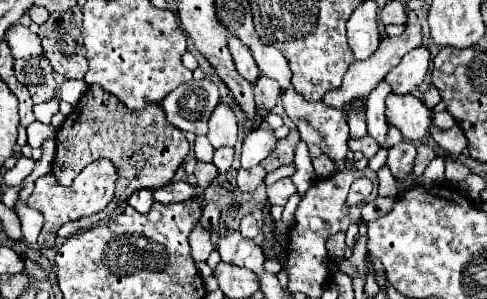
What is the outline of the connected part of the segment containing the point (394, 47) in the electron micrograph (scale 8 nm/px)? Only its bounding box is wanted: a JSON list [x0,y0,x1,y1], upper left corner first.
[323,24,421,108]

